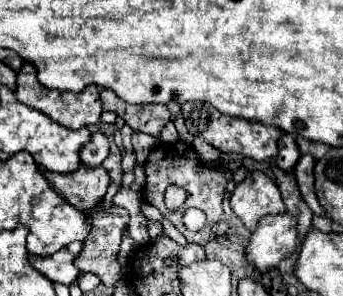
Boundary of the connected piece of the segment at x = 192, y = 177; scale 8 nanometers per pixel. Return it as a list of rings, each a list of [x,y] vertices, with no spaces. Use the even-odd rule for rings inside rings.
[[[177,141],[177,143],[171,143],[171,145],[169,145],[169,143],[161,143],[161,147],[155,147],[155,149],[149,153],[147,161],[145,161],[145,173],[147,173],[147,183],[145,183],[145,199],[147,199],[147,203],[155,205],[155,207],[163,213],[165,219],[169,219],[169,221],[173,221],[175,225],[179,225],[179,231],[183,233],[183,237],[185,237],[189,243],[197,243],[197,245],[205,247],[205,245],[213,239],[213,231],[211,231],[213,227],[211,227],[211,223],[217,223],[217,221],[219,221],[219,213],[223,213],[221,203],[223,203],[223,197],[225,197],[225,185],[229,183],[231,173],[229,173],[229,171],[223,171],[223,169],[219,169],[219,167],[215,167],[215,165],[203,165],[203,163],[199,161],[197,153],[195,153],[191,147],[187,147],[183,141]],[[167,185],[179,185],[179,187],[185,187],[185,189],[187,189],[189,197],[187,197],[183,209],[179,209],[179,211],[169,211],[169,209],[165,207],[165,203],[163,203],[163,193],[165,193]],[[189,207],[205,209],[207,217],[213,217],[213,219],[207,219],[205,229],[201,229],[201,231],[197,231],[197,233],[185,229],[185,225],[183,225],[183,221],[181,221],[181,213],[183,213],[185,209],[189,209]]]

